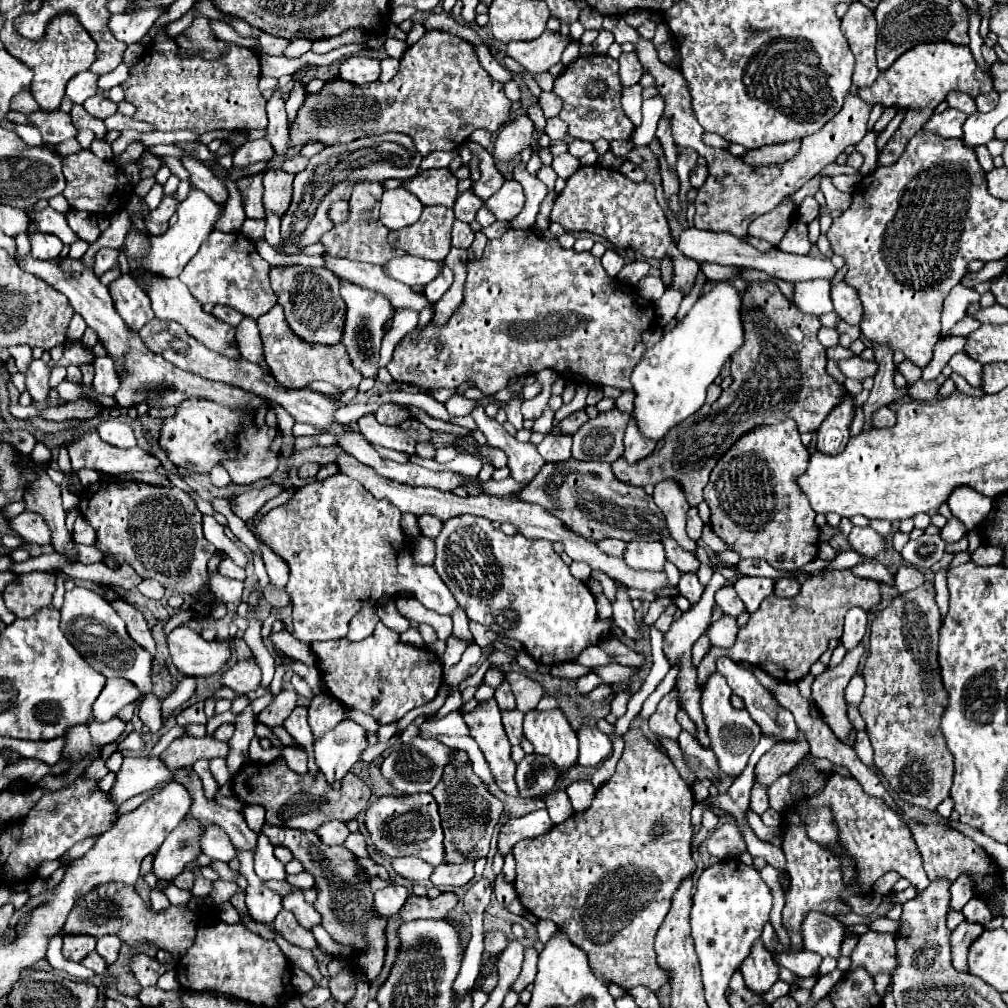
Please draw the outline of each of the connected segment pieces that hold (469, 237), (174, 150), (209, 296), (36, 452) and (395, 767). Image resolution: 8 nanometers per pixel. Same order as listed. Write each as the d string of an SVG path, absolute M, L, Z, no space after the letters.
M455 221L455 225L453 225L453 245L461 247L461 249L469 249L473 239L475 239L475 233L473 233L471 225Z
M153 145L153 147L145 147L145 151L153 153L153 155L177 155L181 159L181 153L185 153L183 149L175 147L175 145Z
M213 230L201 243L199 253L185 265L179 279L189 287L191 295L199 303L221 303L239 311L243 317L257 321L273 307L273 303L277 303L277 295L269 283L269 269L269 263L255 253L255 243L243 233Z
M37 443L35 449L33 449L31 459L33 459L35 465L47 465L49 459L51 459L51 453L49 453L49 449L47 449L43 443Z
M411 739L409 743L401 743L397 745L391 755L383 761L381 765L381 773L383 777L399 791L403 791L405 795L413 795L413 793L427 793L431 791L443 777L445 767L451 763L453 759L453 749L443 745L437 739Z

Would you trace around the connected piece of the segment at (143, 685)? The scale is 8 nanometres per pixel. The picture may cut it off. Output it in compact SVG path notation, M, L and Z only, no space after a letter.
M75 587L65 593L65 601L61 607L61 631L71 641L71 645L81 651L85 661L105 677L123 677L135 683L135 687L143 693L144 698L138 711L143 725L149 727L151 733L157 733L163 727L161 717L161 700L151 689L151 661L153 657L145 653L127 633L123 619L115 613L111 603L107 603L99 593L87 587Z

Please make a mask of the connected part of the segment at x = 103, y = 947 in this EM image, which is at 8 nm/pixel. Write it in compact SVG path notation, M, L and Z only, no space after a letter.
M105 935L105 937L97 939L97 953L105 959L107 965L113 965L117 961L119 947L121 947L121 941L117 935Z

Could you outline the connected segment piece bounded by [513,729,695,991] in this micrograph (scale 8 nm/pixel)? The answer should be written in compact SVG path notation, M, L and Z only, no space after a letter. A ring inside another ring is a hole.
M629 729L623 735L623 741L625 751L617 763L615 775L599 787L593 805L587 811L575 813L567 821L555 825L549 833L523 839L513 847L517 861L515 889L529 913L537 919L553 921L575 947L587 953L593 973L603 975L609 983L623 989L643 985L657 991L669 977L655 961L653 941L671 907L675 889L685 877L695 873L695 861L691 857L691 837L695 831L691 807L695 801L691 785L641 729ZM657 823L663 823L667 829L661 837L653 835Z

